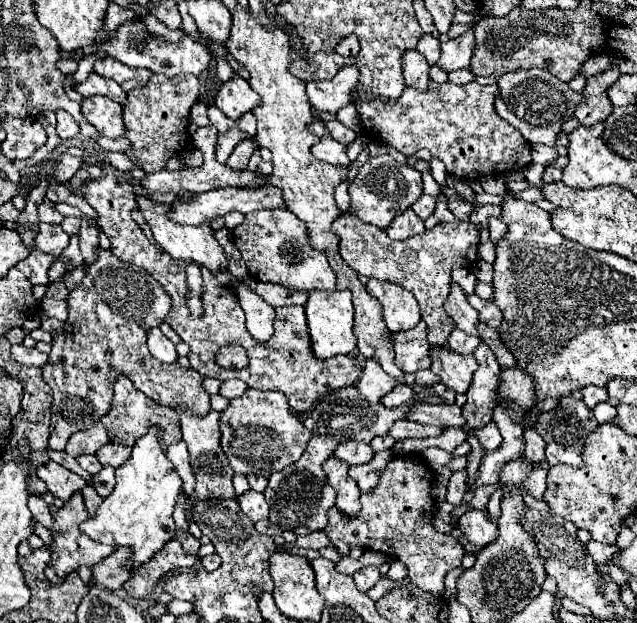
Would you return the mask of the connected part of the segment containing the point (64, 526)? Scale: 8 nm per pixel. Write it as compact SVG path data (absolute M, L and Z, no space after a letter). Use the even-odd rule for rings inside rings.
M75 492L69 502L65 502L63 508L51 512L53 516L53 528L51 530L51 536L53 536L53 544L49 546L51 550L51 560L45 568L45 576L53 582L53 584L61 584L65 580L67 574L75 572L79 566L95 566L99 560L107 558L115 548L113 546L103 546L103 544L97 544L93 540L89 540L89 536L85 536L77 526L81 522L85 522L89 518L87 510L85 510L85 504L83 504L83 496L81 492Z

